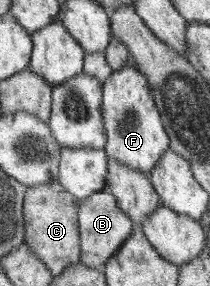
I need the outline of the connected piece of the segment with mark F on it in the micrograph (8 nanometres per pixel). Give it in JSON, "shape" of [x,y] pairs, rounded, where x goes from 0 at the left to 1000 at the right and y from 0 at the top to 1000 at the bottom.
{"shape":[[[648,231],[538,245],[490,294],[490,402],[519,500],[500,524],[538,556],[714,612],[810,521],[810,472],[790,462],[771,395],[752,381],[710,276]]]}

